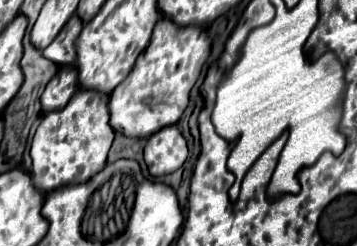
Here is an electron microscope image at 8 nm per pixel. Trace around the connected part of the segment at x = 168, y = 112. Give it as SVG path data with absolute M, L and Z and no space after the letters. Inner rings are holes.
M170 19L156 23L150 45L138 57L130 75L112 91L108 109L110 125L126 137L150 137L162 127L174 125L188 107L190 89L210 55L210 37L200 27L178 27Z

